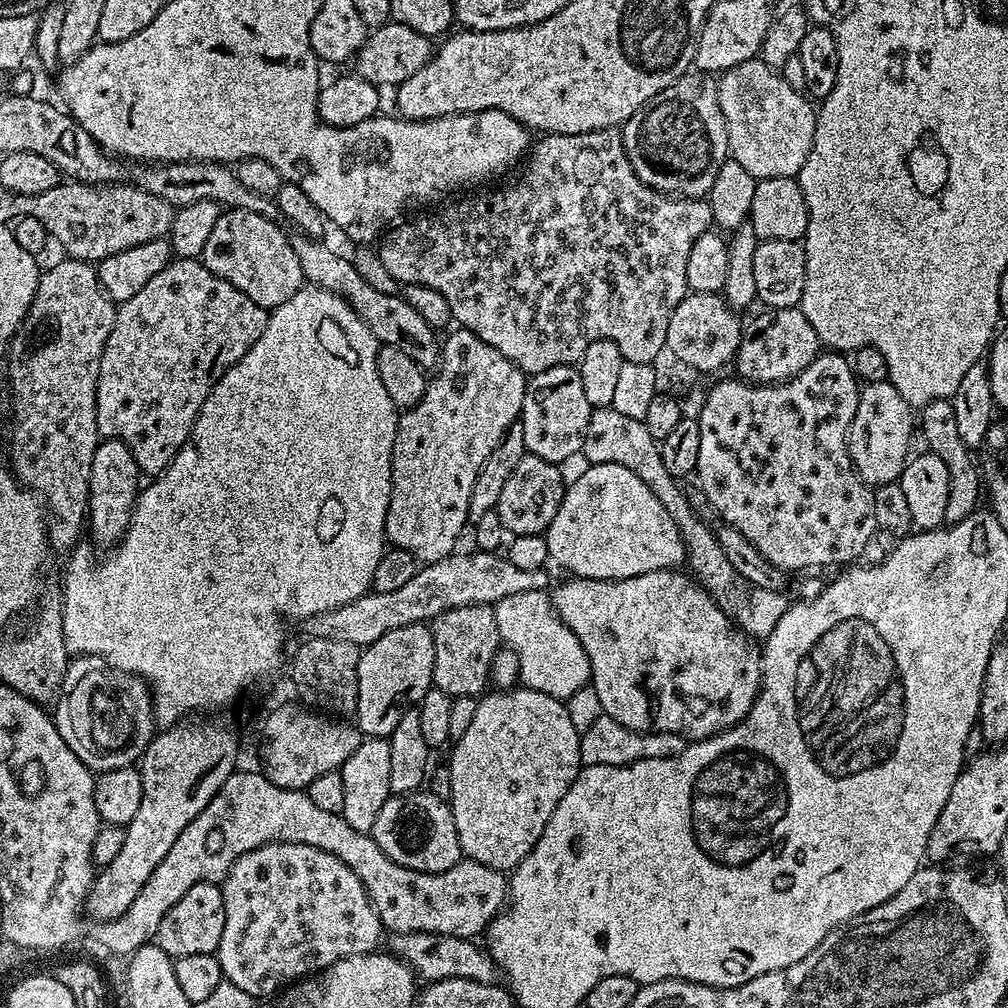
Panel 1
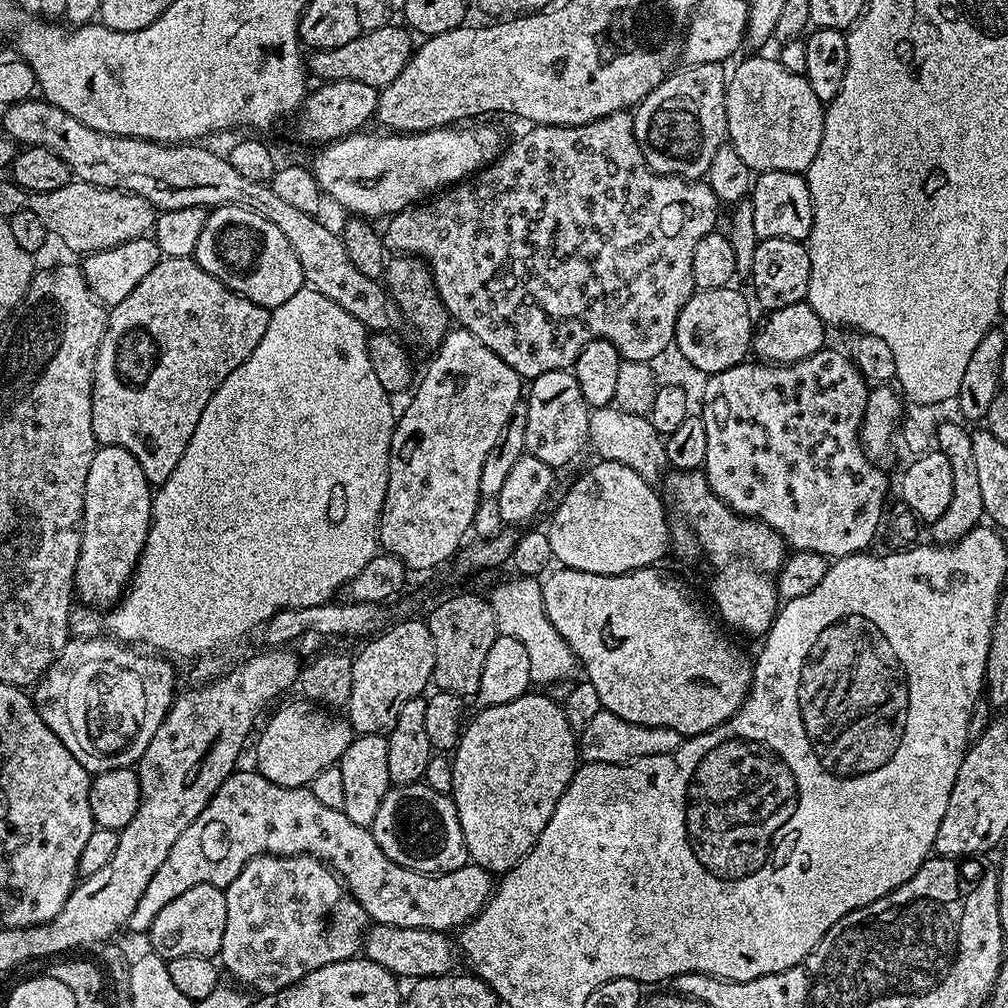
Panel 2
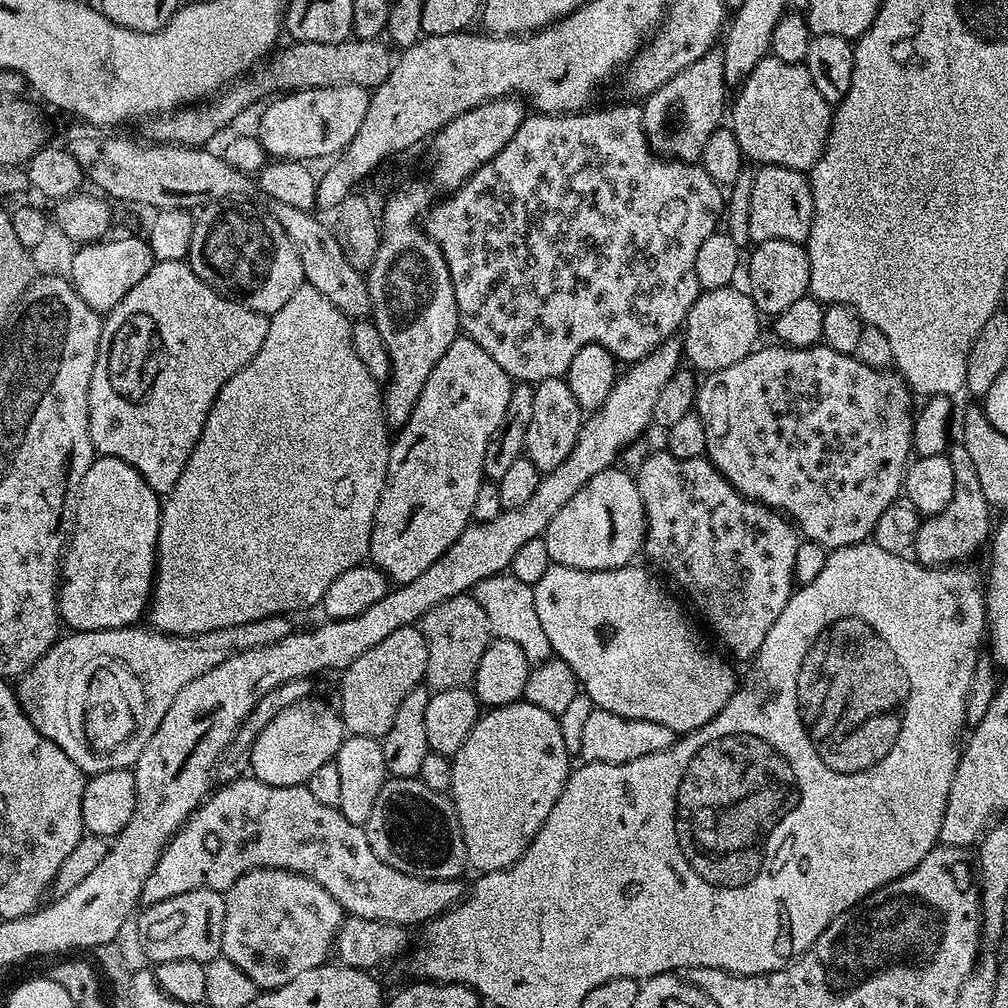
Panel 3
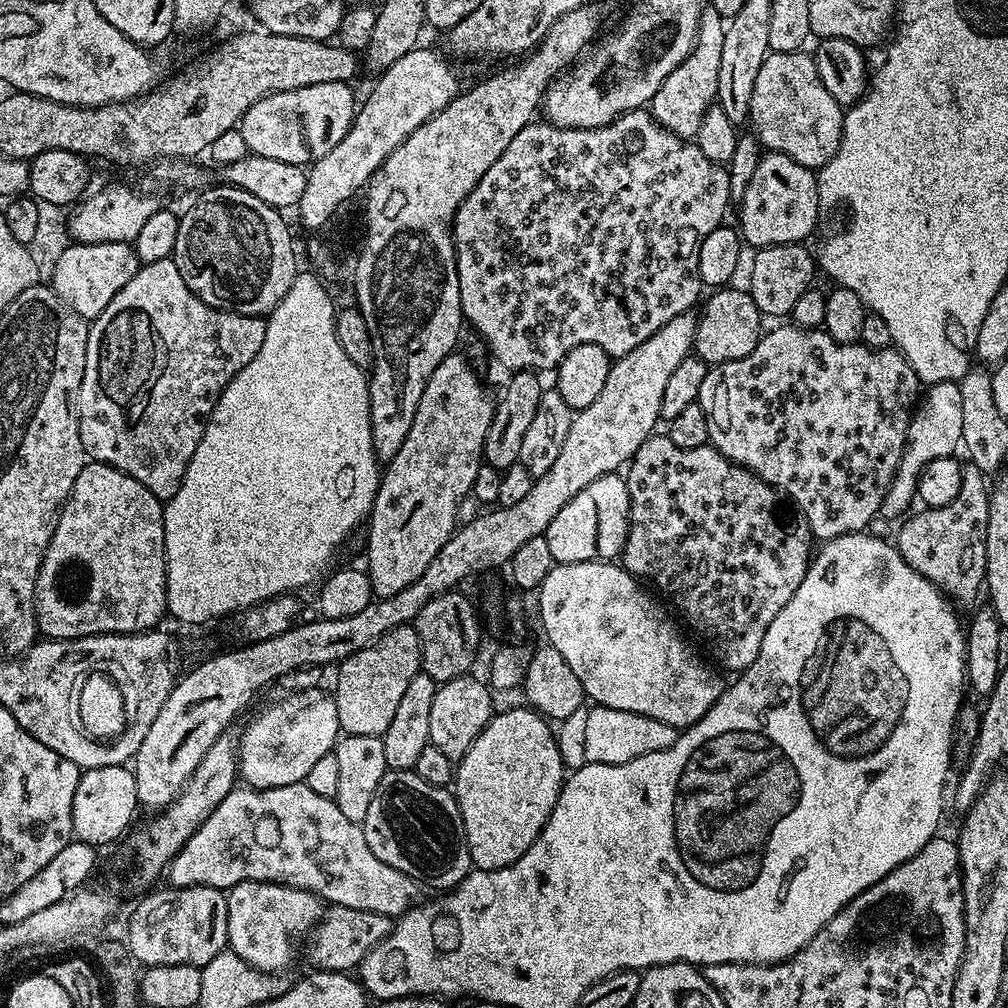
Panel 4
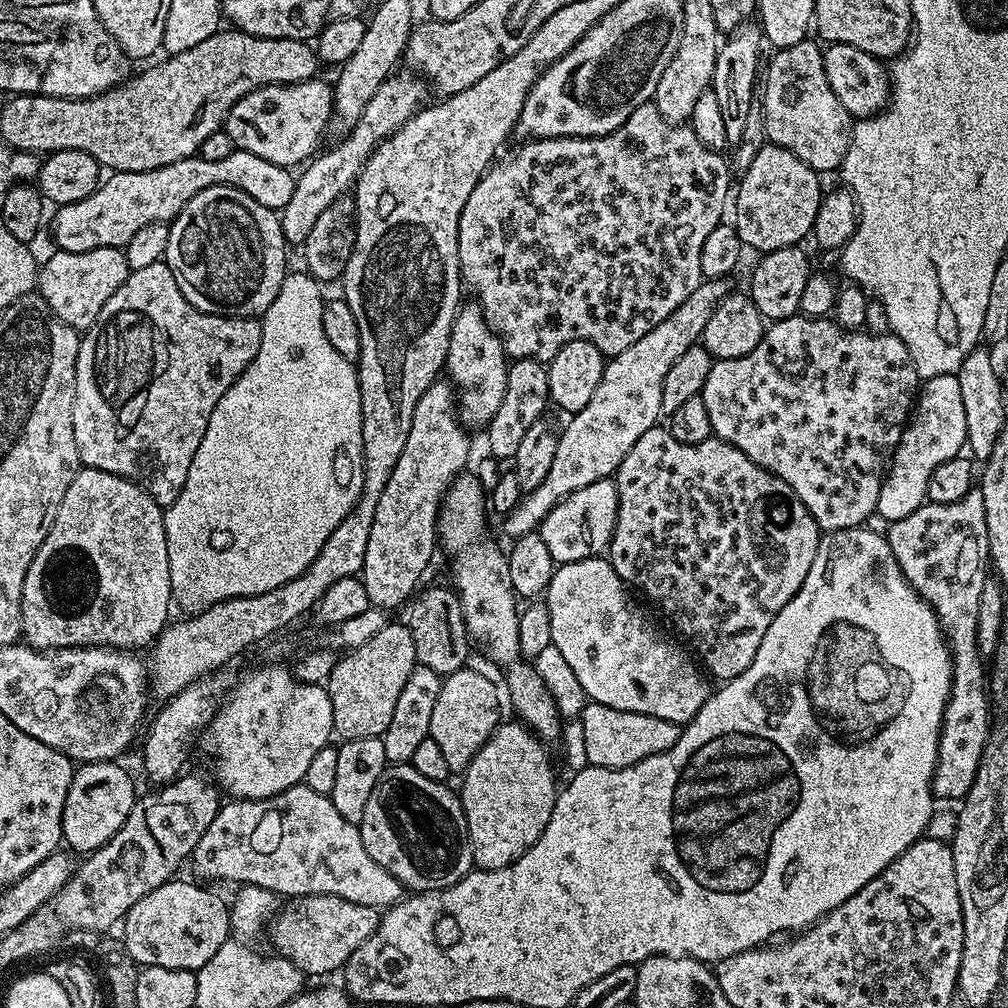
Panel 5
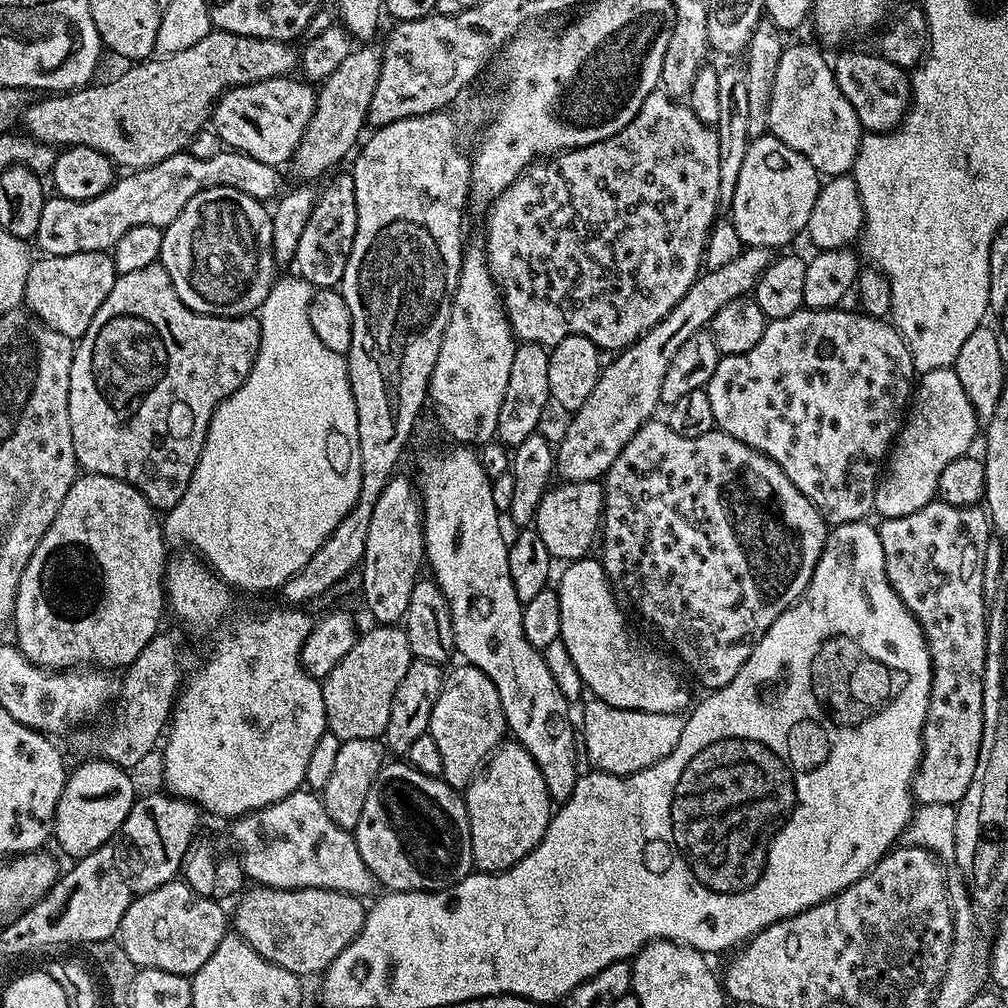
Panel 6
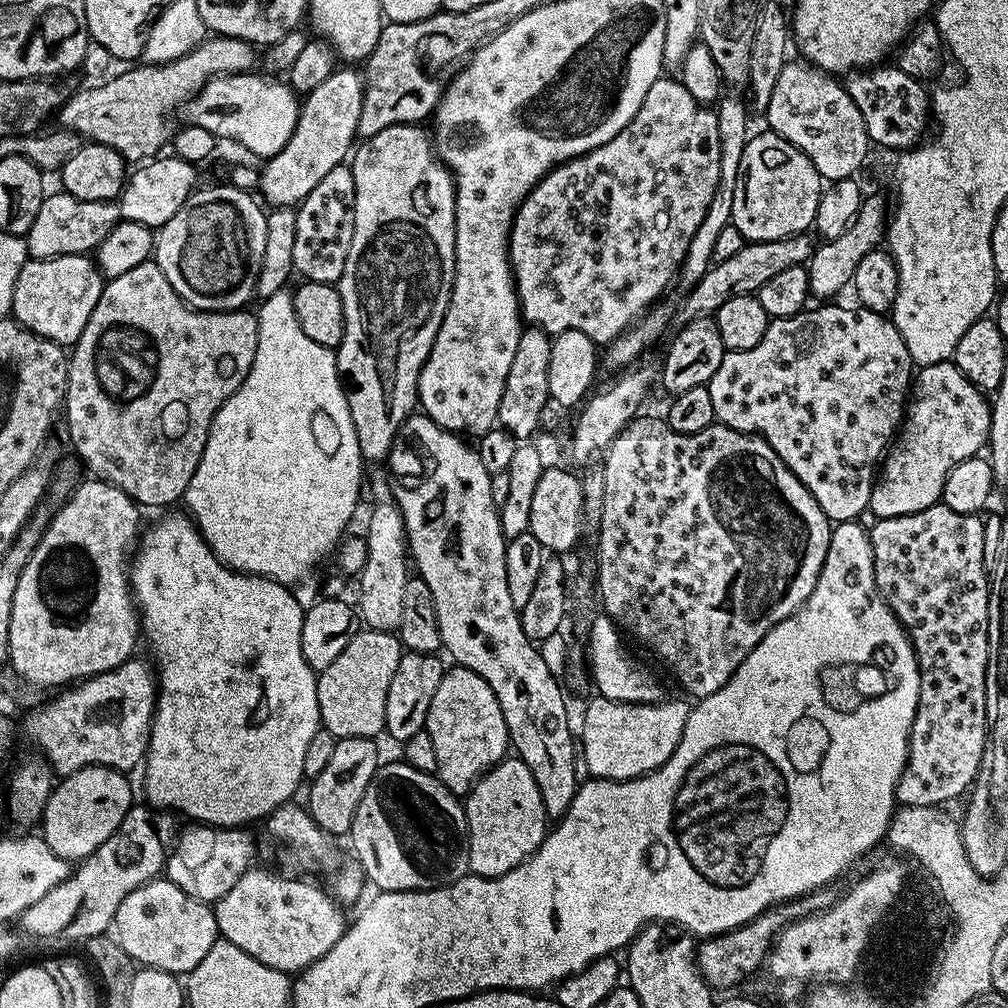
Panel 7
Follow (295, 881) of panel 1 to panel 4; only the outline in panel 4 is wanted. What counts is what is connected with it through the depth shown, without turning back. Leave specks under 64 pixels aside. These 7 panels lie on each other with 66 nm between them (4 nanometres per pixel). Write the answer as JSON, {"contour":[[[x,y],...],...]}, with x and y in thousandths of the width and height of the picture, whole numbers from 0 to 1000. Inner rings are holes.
{"contour":[[[245,873],[225,882],[225,939],[248,959],[260,964],[281,965],[294,948],[294,936],[301,934],[317,916],[323,901],[310,885],[272,875]]]}

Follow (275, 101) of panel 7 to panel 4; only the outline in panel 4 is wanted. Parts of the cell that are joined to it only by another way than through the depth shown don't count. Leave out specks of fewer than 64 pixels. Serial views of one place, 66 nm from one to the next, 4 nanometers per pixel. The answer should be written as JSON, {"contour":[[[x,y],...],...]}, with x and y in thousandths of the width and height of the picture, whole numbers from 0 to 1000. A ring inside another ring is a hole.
{"contour":[[[315,81],[315,85],[300,85],[296,89],[284,89],[268,93],[264,97],[256,97],[256,101],[252,101],[248,109],[244,109],[236,124],[240,137],[244,137],[247,152],[299,165],[309,164],[327,153],[327,149],[331,149],[331,145],[335,145],[339,137],[343,137],[349,119],[353,116],[355,95],[353,99],[349,85],[345,81]]]}

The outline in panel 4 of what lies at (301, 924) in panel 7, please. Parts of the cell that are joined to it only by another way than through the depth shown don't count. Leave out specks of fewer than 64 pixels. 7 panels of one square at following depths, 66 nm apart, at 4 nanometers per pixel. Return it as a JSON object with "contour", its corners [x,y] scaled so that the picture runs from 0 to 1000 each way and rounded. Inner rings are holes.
{"contour":[[[328,898],[318,914],[305,930],[306,952],[314,961],[322,964],[348,965],[356,961],[359,950],[375,935],[389,926],[390,910],[371,907],[367,903],[351,903],[343,899]]]}

